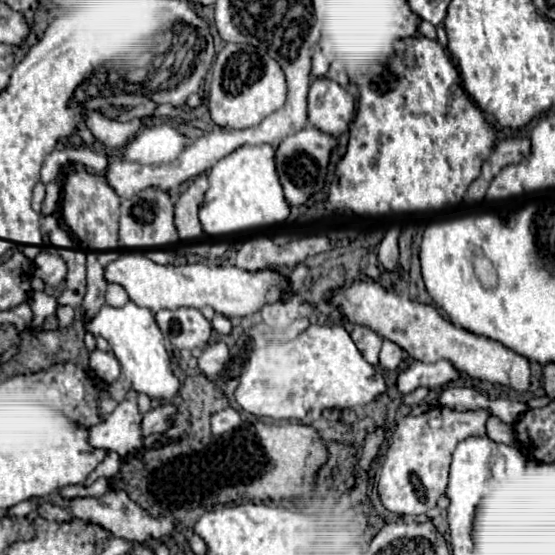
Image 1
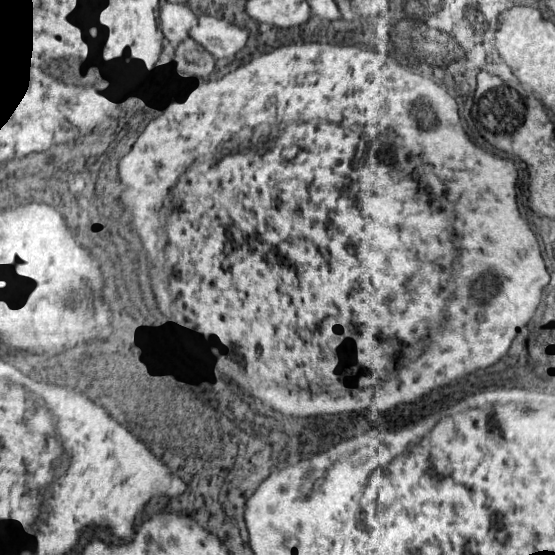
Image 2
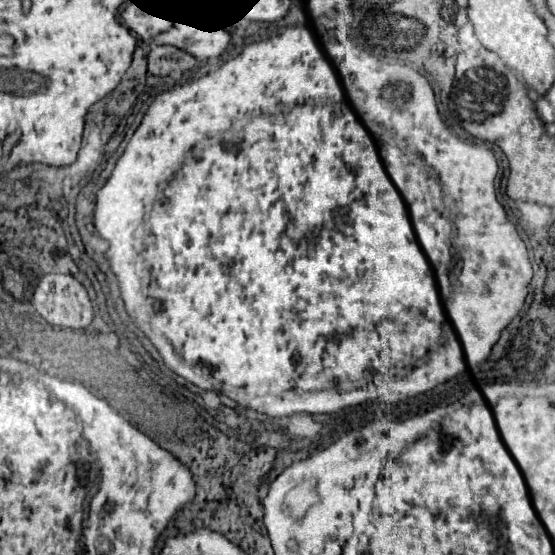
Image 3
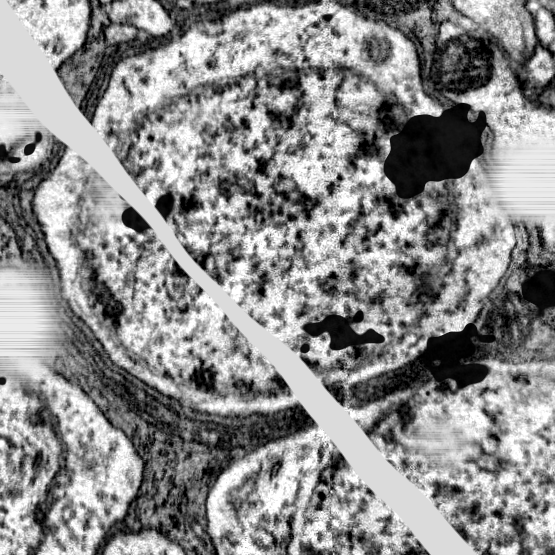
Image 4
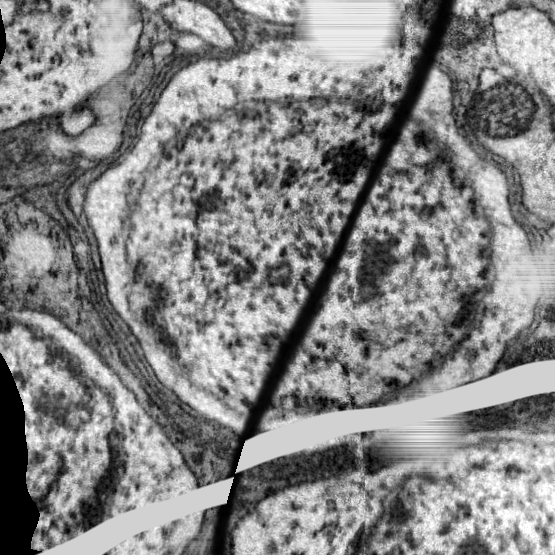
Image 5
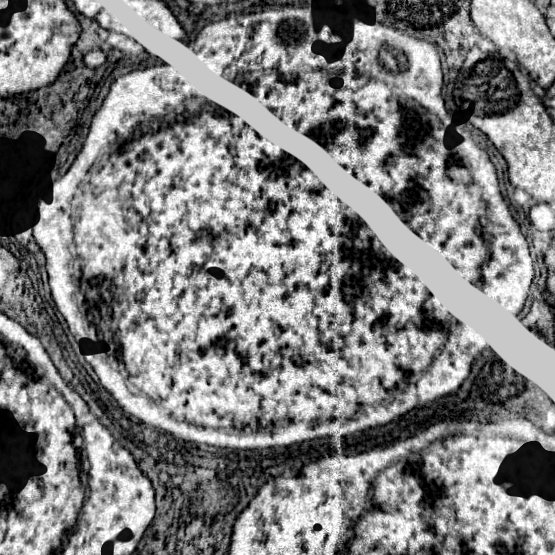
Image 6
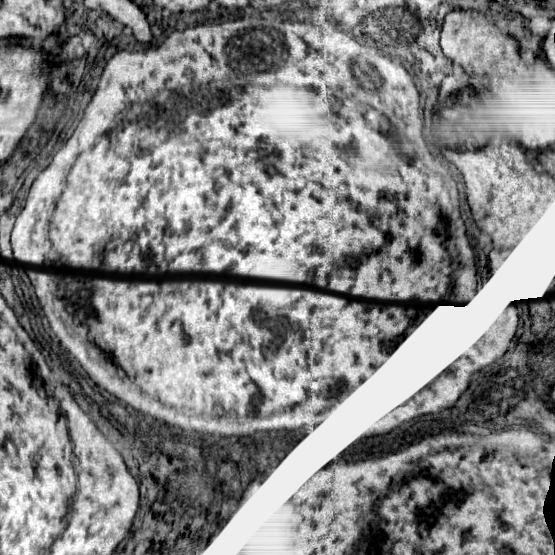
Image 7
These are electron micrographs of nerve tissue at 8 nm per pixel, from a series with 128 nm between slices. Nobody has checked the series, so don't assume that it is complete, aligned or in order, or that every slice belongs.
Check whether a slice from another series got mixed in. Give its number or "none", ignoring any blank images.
1

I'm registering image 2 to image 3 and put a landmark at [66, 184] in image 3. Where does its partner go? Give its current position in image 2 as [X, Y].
[82, 165]

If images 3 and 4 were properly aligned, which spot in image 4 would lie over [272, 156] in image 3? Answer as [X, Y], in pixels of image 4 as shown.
[226, 138]

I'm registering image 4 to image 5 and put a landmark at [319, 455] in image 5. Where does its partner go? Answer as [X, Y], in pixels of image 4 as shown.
[286, 421]

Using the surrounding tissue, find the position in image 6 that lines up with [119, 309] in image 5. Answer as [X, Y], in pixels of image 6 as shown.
[74, 319]

